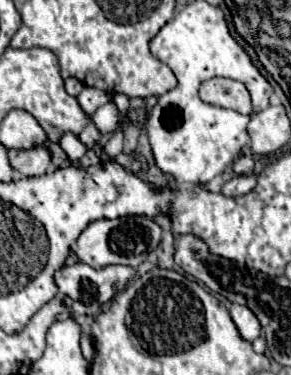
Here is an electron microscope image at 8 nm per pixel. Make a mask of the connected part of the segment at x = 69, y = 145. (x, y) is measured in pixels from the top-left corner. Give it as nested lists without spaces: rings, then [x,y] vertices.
[[[63,132],[59,144],[61,144],[61,148],[65,150],[65,154],[69,156],[71,162],[81,160],[81,158],[85,156],[85,152],[87,152],[87,148],[79,142],[79,138],[77,138],[73,132]]]

